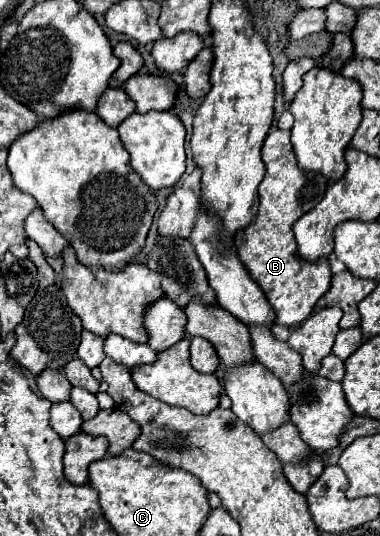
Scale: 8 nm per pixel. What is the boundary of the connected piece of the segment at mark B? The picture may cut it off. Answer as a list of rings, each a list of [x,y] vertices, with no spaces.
[[[274,130],[266,136],[262,160],[266,164],[266,176],[260,182],[260,208],[254,224],[236,234],[234,248],[252,280],[264,290],[272,304],[276,324],[296,326],[308,318],[316,300],[328,292],[332,268],[328,258],[308,262],[298,254],[292,224],[324,198],[328,180],[318,172],[304,172],[298,168],[290,130]]]

